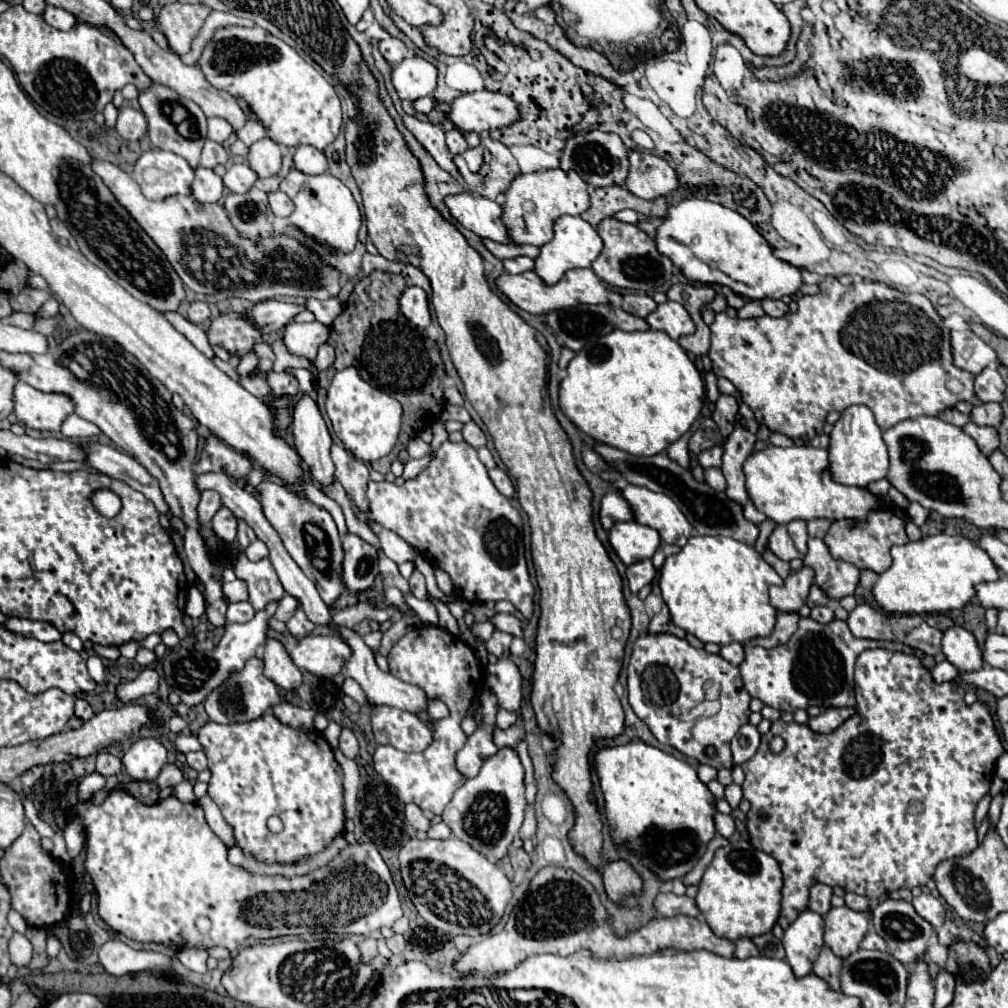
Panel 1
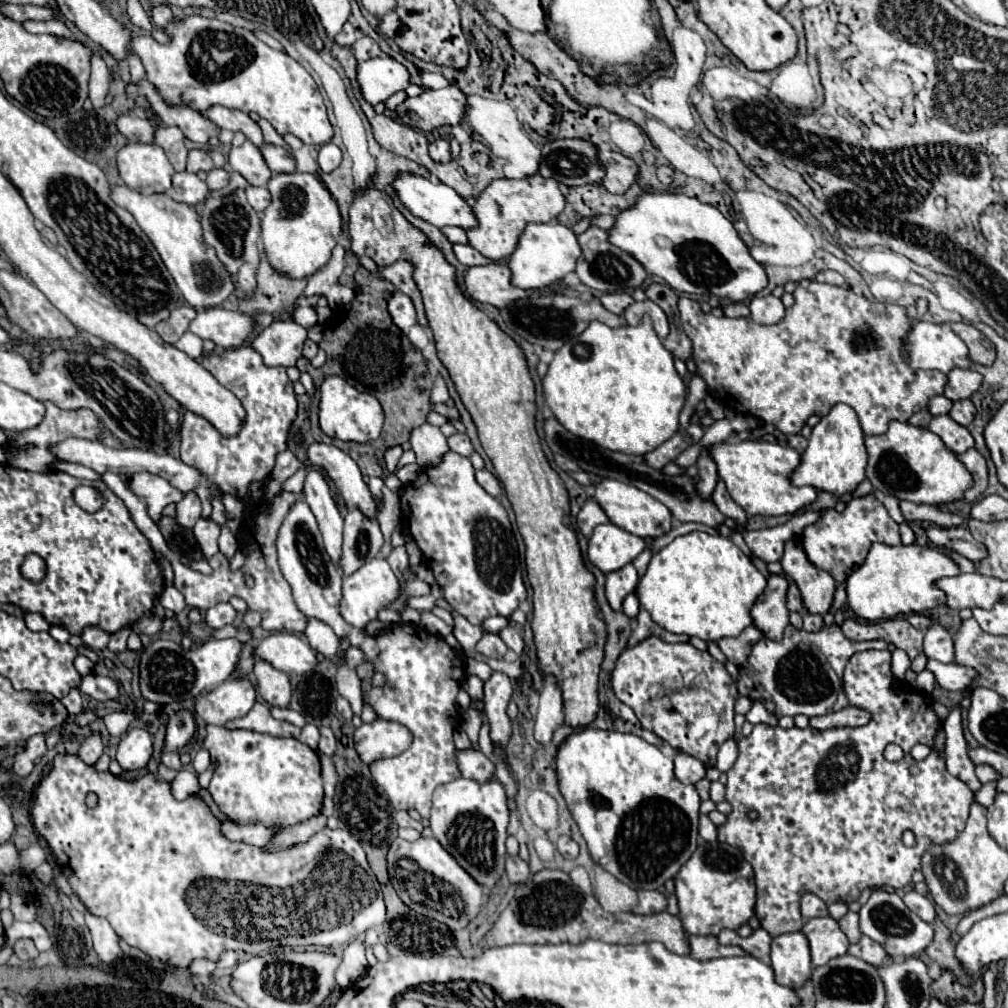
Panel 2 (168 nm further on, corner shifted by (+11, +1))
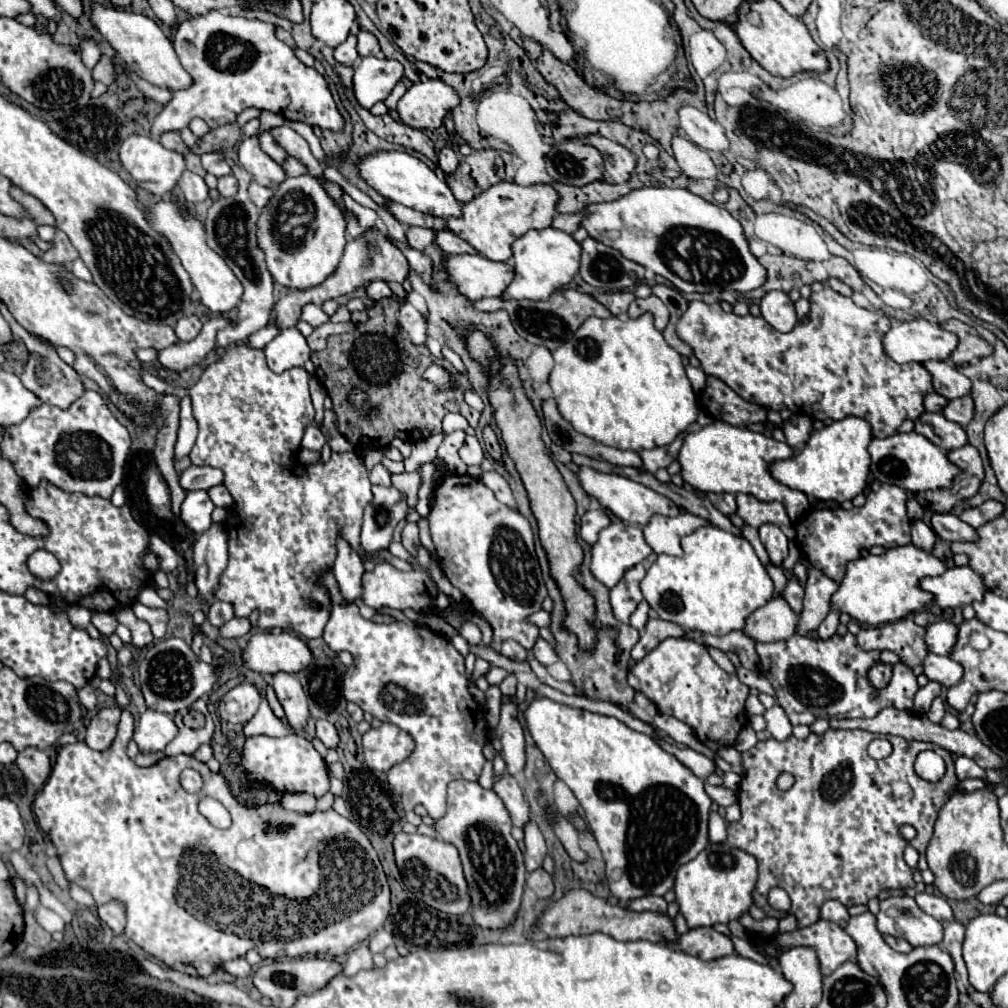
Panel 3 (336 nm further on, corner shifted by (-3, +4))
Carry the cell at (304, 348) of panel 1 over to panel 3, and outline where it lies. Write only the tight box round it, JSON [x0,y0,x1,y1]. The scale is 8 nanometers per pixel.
[263,328,311,374]

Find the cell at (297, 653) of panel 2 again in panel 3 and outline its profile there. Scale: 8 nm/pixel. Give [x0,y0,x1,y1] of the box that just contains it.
[241,632,313,674]

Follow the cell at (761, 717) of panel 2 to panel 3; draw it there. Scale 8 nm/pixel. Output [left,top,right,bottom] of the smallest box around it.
[765,704,791,740]

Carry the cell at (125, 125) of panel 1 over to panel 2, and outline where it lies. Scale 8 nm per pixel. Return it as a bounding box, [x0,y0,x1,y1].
[115,113,153,143]

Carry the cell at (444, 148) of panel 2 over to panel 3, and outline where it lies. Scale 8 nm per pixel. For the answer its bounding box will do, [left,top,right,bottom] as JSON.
[437,148,459,174]

